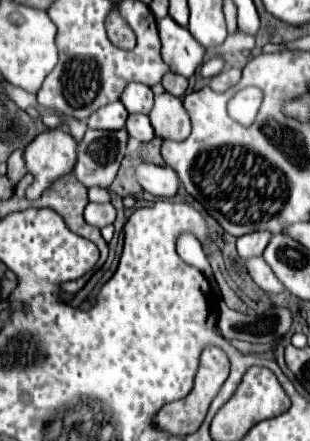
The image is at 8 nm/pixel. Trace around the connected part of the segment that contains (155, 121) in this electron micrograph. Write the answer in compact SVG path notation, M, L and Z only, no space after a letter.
M164 93L156 97L154 109L150 111L150 121L156 137L170 141L184 141L190 133L190 117L182 105L182 99Z

